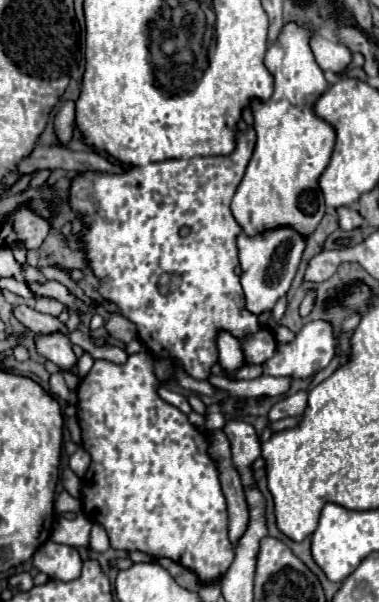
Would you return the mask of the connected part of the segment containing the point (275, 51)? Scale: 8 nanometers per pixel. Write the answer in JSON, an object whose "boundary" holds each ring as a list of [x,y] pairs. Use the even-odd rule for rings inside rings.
{"boundary":[[[290,21],[282,27],[276,43],[268,47],[264,57],[264,65],[274,77],[274,93],[268,101],[250,101],[256,147],[232,197],[232,213],[246,235],[292,225],[308,237],[326,213],[318,179],[330,163],[336,133],[330,123],[314,113],[314,105],[328,89],[328,81],[312,55],[310,37],[312,31],[308,27]]]}

